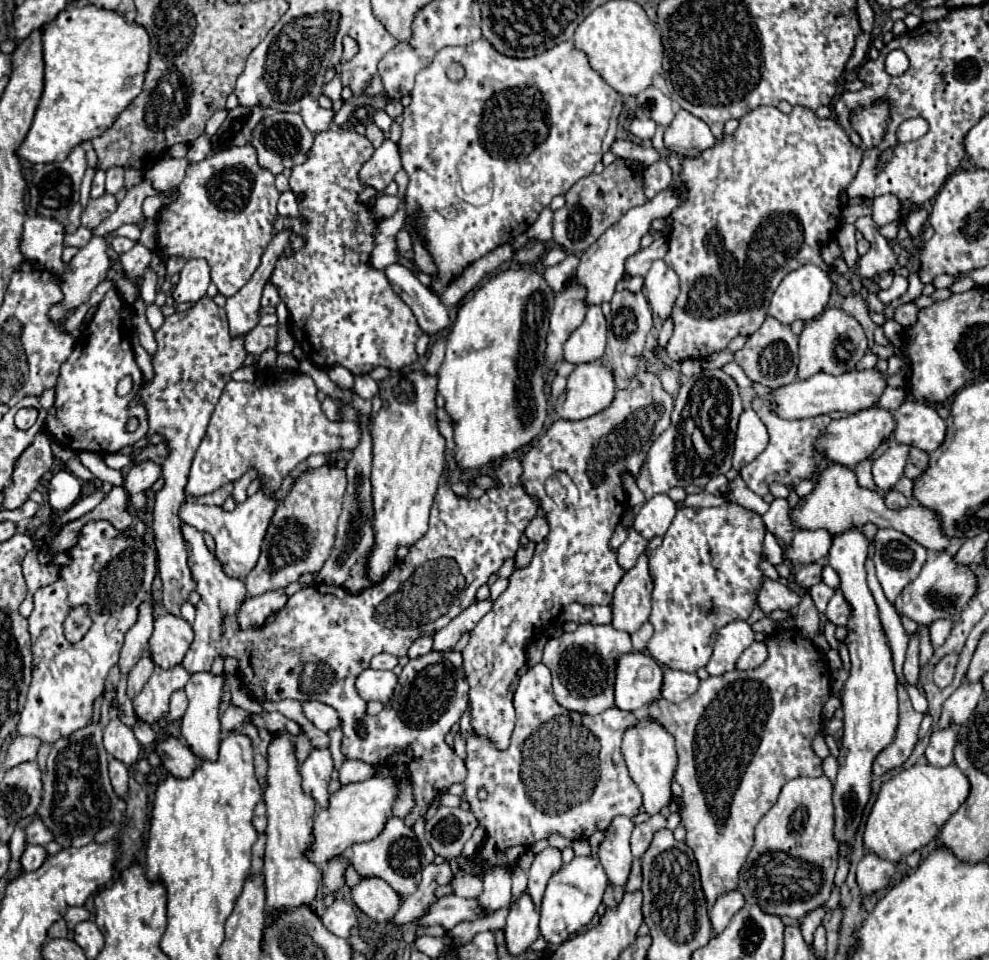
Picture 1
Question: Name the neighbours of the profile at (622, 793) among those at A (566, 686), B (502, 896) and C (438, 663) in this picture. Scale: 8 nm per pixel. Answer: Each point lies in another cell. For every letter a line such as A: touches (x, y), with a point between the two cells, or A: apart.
A: touches (562, 705)
B: touches (500, 865)
C: touches (466, 770)

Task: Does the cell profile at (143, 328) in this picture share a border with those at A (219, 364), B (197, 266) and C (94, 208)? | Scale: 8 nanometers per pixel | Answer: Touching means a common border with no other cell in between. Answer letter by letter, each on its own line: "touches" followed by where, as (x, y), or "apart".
A: touches (156, 345)
B: apart
C: apart

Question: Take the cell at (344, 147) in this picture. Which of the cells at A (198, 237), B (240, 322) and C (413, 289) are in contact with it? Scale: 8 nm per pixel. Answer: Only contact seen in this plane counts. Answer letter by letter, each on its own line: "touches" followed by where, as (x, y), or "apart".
A: touches (272, 225)
B: touches (282, 252)
C: touches (403, 301)

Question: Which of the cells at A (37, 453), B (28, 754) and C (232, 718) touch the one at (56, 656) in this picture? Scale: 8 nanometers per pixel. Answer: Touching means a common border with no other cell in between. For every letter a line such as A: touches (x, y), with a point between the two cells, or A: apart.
A: apart
B: touches (30, 735)
C: apart

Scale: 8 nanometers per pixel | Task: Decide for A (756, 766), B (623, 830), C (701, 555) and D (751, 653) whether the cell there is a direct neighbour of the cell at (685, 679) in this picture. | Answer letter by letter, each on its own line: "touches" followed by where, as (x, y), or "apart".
A: touches (683, 699)
B: apart
C: touches (680, 669)
D: apart

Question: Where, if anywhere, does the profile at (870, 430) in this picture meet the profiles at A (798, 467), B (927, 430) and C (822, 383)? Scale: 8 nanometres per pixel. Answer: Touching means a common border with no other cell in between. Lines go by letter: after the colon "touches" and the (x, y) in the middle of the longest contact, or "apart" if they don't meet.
A: touches (821, 435)
B: touches (896, 423)
C: touches (862, 410)

